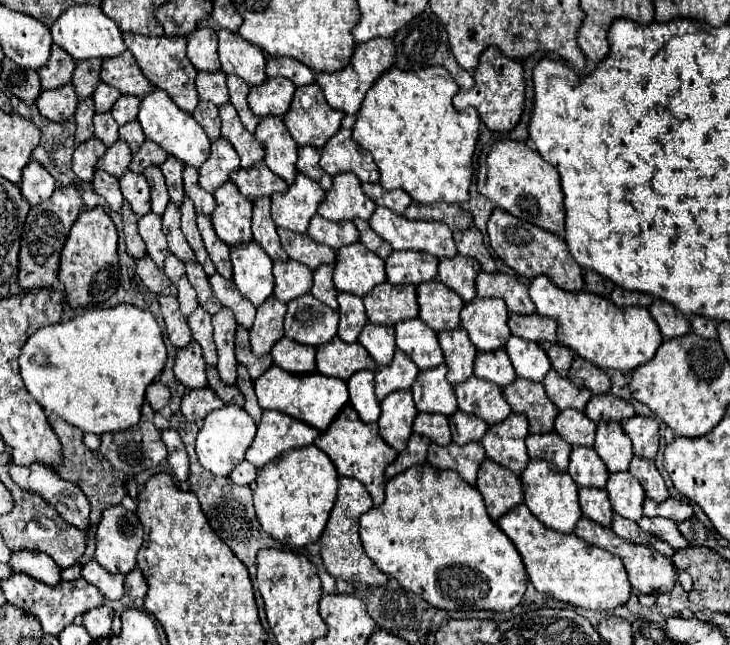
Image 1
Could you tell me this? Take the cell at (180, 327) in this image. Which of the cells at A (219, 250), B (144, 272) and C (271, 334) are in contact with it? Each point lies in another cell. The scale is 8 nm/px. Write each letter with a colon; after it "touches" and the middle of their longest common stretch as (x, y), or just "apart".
A: apart
B: touches (166, 295)
C: apart

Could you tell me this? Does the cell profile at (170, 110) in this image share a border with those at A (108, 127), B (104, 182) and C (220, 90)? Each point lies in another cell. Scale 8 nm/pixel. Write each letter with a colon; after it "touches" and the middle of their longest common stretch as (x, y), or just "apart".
A: apart
B: apart
C: apart

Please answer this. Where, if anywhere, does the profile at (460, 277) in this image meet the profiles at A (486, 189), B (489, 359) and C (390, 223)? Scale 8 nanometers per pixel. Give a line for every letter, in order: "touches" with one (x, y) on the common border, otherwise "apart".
A: apart
B: apart
C: touches (448, 256)

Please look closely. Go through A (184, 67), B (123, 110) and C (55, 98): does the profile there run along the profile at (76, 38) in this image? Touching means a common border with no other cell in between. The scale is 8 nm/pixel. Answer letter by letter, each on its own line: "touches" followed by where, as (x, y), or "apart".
A: touches (124, 42)
B: apart
C: apart

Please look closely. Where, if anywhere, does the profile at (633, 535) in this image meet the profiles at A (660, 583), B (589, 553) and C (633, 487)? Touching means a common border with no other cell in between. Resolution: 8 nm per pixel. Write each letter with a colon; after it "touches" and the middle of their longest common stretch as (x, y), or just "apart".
A: touches (639, 544)
B: apart
C: touches (624, 517)

